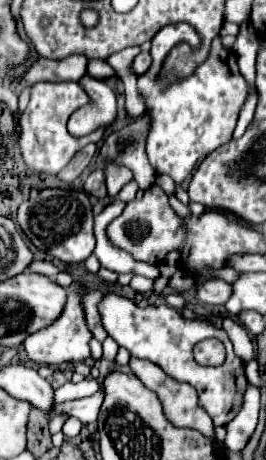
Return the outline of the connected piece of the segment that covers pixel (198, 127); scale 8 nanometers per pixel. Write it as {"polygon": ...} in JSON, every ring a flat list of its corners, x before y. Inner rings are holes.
{"polygon":[[170,24,162,28,152,38,152,66,138,78,138,94,144,100,146,116,150,118,146,156,156,174,168,174,176,184,182,184,186,176,192,174,196,164,202,162,210,152,232,140,240,108,250,94,250,84,240,74,234,52,224,48,220,36,214,38,208,60,198,66,190,78,170,84,168,88,160,88,156,84,156,74,169,51,181,41,190,45,196,34,189,24]]}

